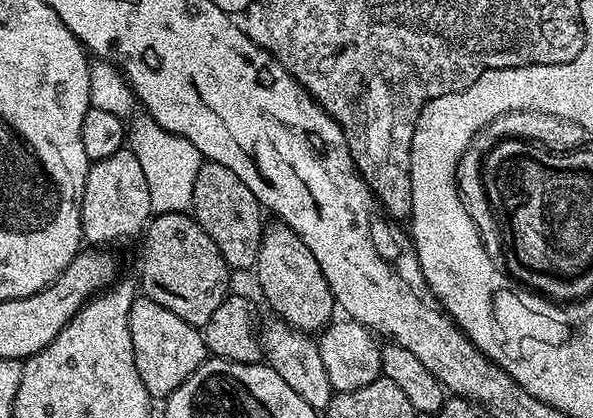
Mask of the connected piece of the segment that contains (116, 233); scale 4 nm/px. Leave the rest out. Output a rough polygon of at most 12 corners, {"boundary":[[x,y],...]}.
{"boundary":[[128,150],[90,163],[81,234],[90,245],[140,237],[151,195]]}

